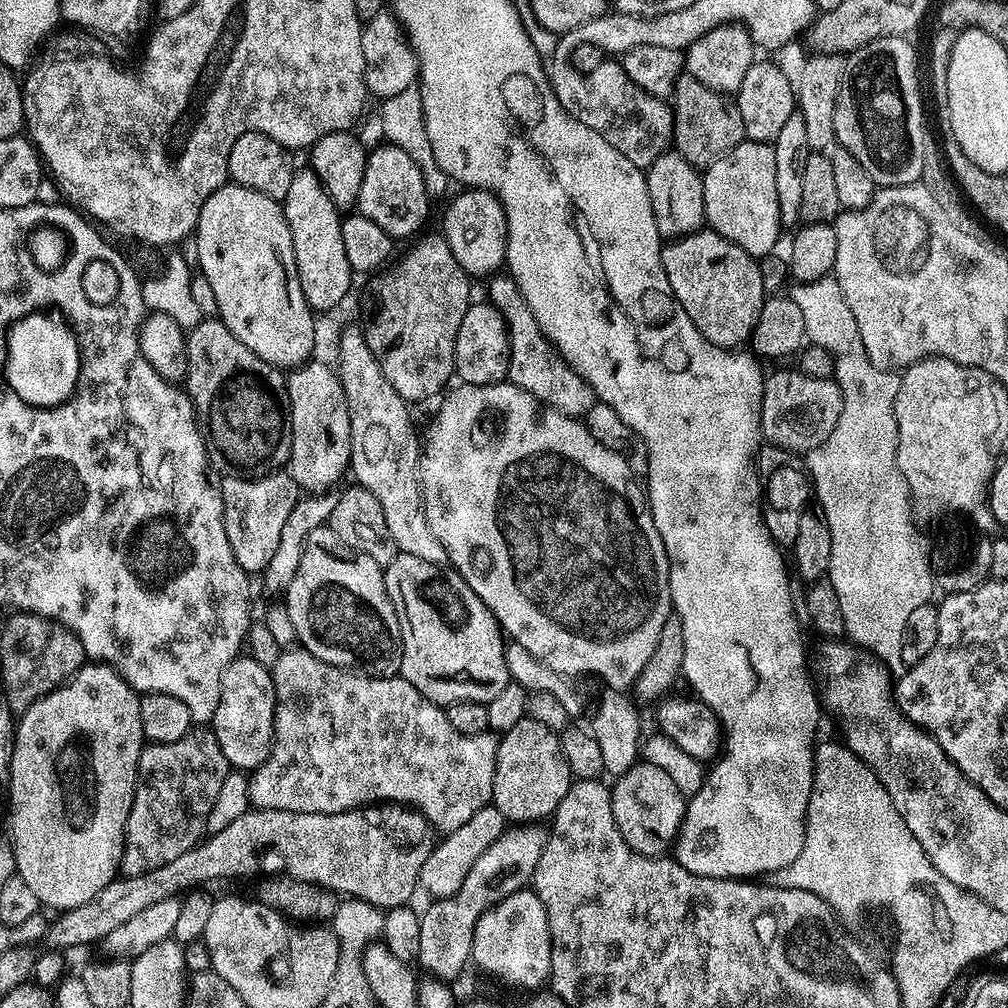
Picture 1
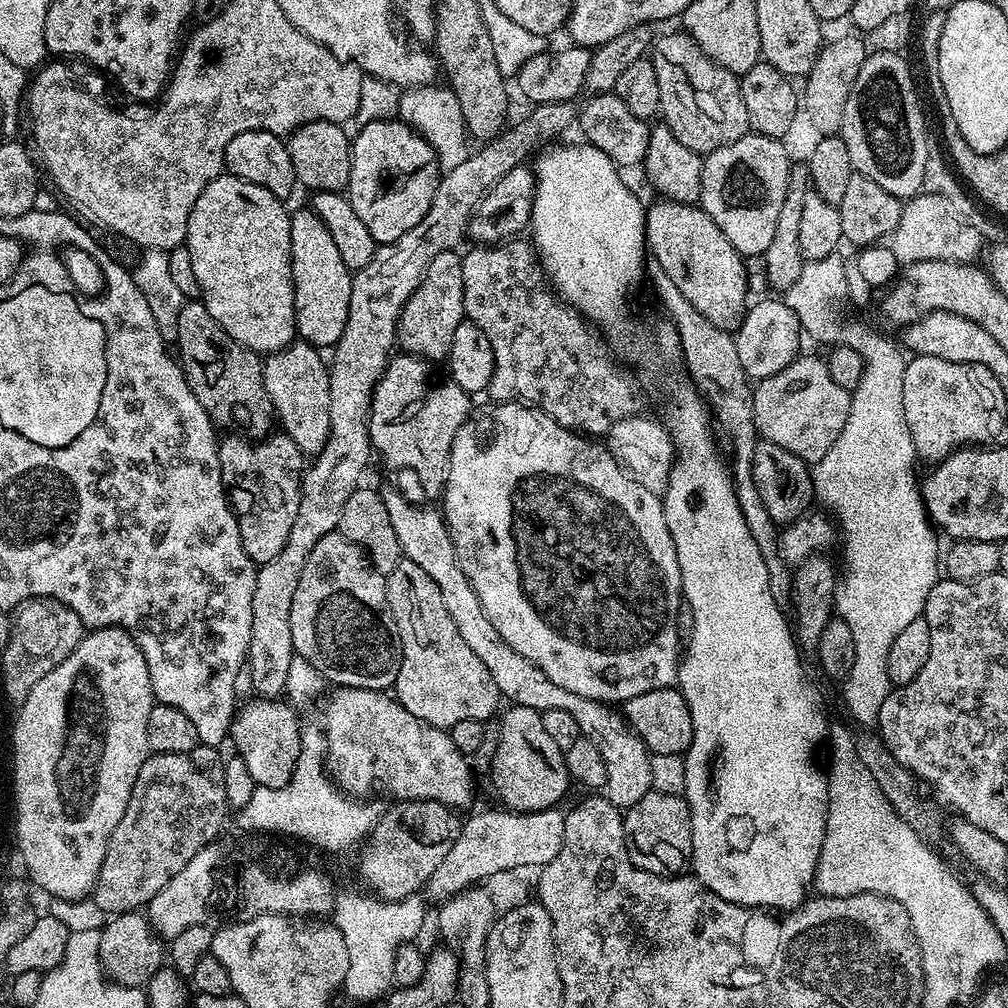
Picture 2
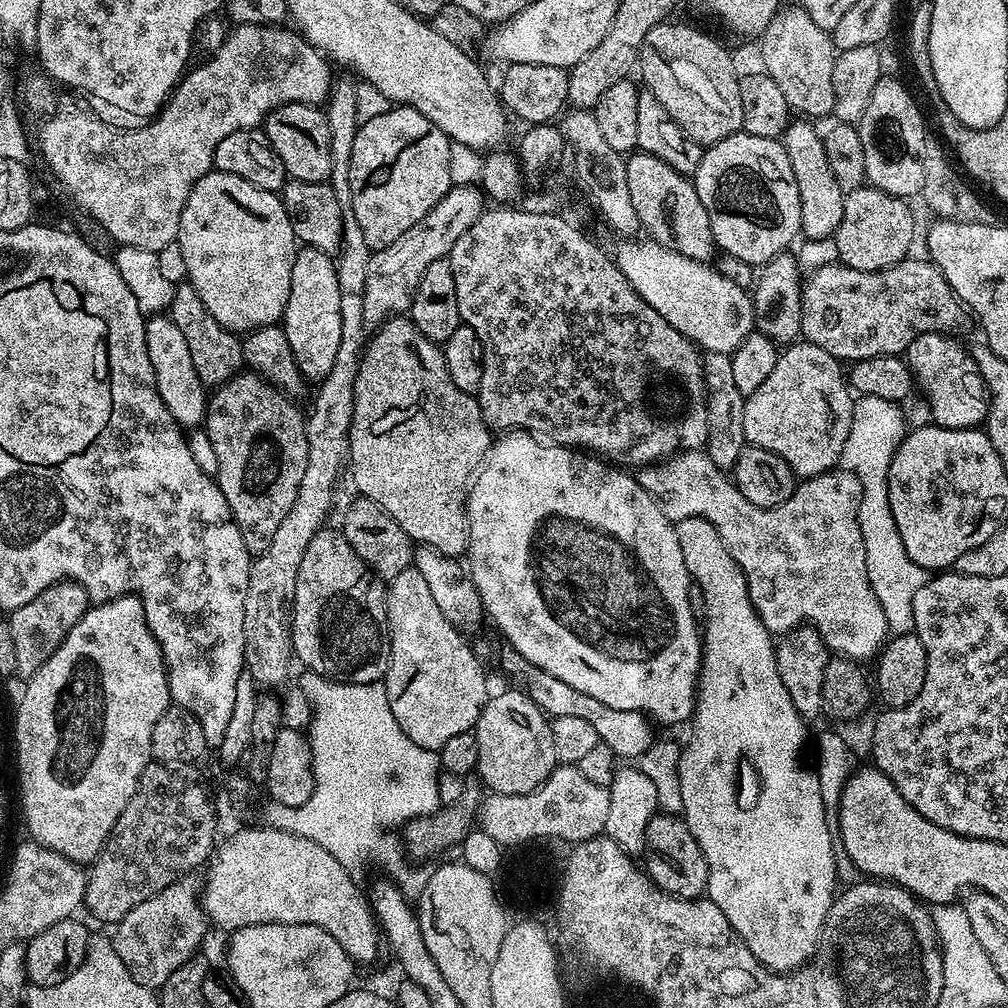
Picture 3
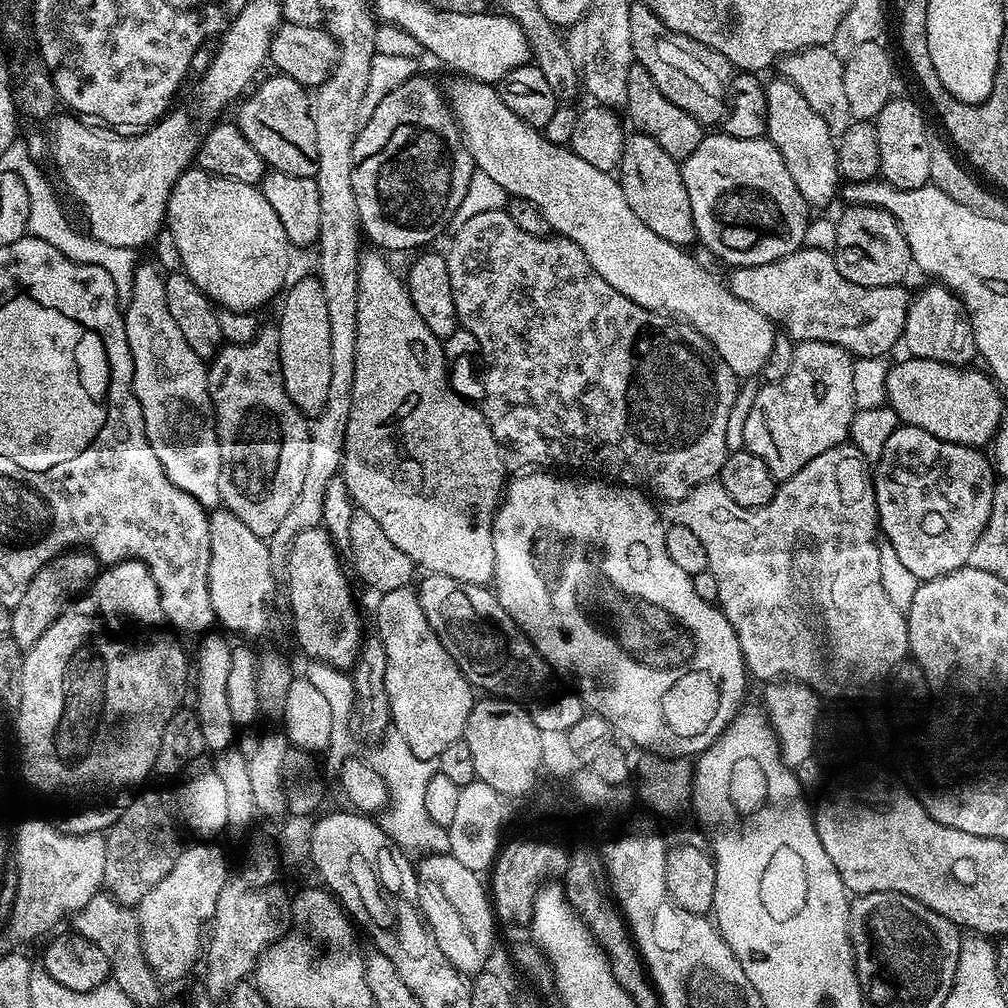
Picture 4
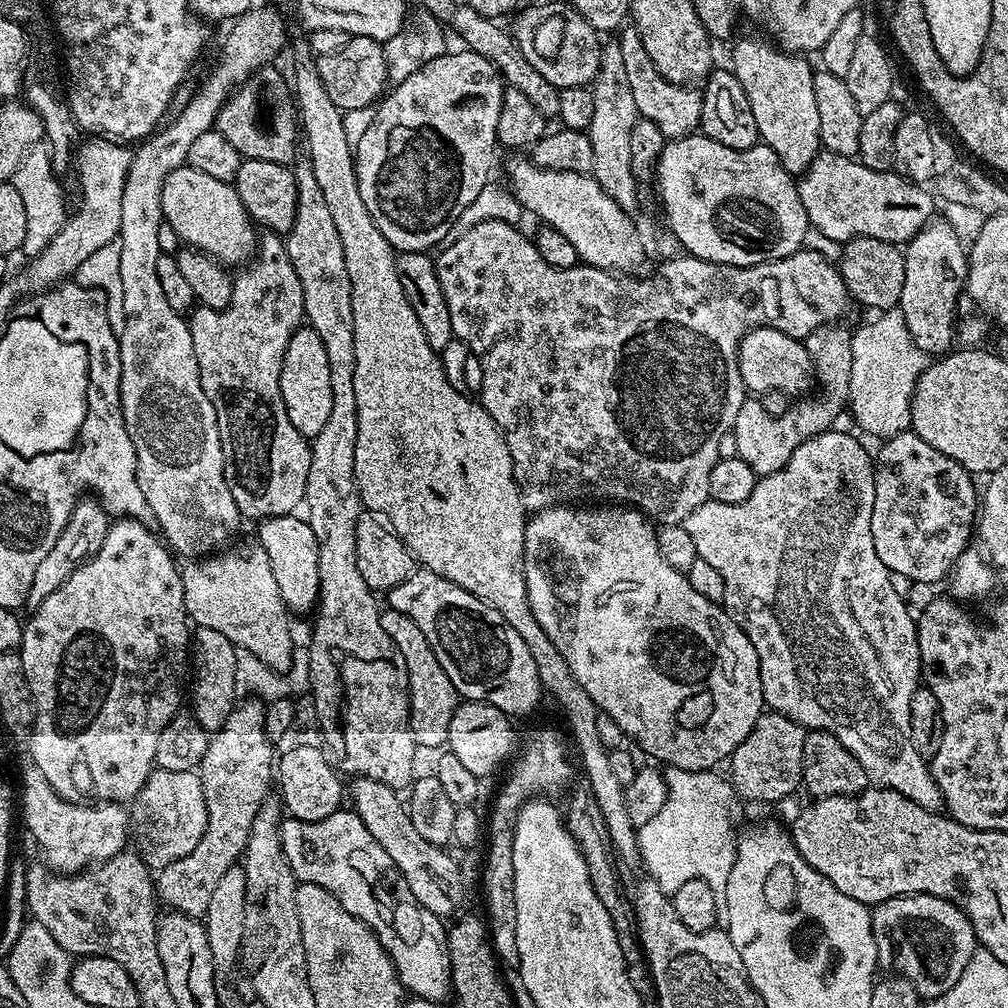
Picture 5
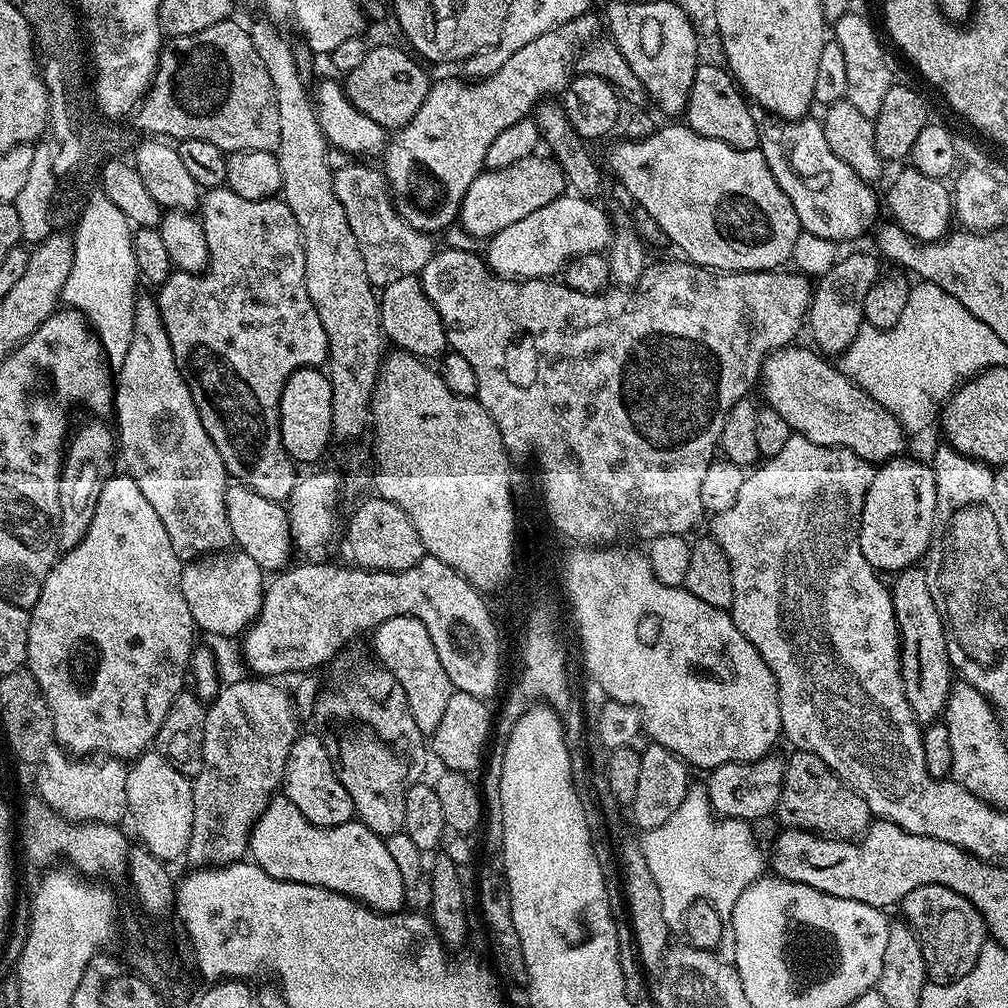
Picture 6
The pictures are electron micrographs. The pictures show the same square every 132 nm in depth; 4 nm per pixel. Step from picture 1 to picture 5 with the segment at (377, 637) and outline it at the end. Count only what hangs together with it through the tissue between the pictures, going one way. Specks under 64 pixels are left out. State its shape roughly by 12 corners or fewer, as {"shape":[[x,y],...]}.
{"shape":[[300,514],[259,521],[282,602],[320,598],[318,538]]}

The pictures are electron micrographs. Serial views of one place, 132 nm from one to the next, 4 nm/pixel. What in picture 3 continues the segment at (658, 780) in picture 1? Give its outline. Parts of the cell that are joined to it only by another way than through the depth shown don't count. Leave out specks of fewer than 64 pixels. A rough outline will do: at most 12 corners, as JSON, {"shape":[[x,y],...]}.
{"shape":[[657,814],[643,867],[662,891],[705,895],[708,863],[686,822]]}

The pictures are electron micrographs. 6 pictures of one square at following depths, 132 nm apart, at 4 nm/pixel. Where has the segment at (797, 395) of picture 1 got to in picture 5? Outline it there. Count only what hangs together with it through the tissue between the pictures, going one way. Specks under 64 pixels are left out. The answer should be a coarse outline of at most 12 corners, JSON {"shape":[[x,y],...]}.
{"shape":[[823,324],[803,340],[817,396],[780,416],[746,398],[737,454],[769,476],[849,403],[853,329]]}

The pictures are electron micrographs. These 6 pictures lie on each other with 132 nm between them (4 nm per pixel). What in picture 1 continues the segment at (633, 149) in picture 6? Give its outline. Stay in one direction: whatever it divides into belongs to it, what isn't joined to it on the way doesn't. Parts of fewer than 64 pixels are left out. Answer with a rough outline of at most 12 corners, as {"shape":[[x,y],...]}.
{"shape":[[771,144],[707,165],[711,231],[764,257],[782,225]]}

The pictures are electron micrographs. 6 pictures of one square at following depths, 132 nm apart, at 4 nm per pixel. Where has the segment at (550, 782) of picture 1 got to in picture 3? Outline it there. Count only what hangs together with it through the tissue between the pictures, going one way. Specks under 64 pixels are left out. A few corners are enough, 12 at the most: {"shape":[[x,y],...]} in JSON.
{"shape":[[523,690],[489,695],[474,731],[489,793],[534,791],[558,764]]}

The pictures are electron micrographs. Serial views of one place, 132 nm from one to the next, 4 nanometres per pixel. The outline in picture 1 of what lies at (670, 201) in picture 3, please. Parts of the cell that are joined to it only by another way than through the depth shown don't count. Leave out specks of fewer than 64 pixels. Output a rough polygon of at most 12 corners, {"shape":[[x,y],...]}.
{"shape":[[711,230],[667,241],[674,298],[711,344],[751,341],[757,257]]}

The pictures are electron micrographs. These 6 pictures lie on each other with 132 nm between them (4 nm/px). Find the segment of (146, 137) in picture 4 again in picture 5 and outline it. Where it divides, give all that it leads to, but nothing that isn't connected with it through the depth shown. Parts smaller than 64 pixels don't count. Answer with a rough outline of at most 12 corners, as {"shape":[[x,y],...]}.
{"shape":[[88,138],[84,209],[31,257],[20,294],[55,288],[120,235],[132,152]]}

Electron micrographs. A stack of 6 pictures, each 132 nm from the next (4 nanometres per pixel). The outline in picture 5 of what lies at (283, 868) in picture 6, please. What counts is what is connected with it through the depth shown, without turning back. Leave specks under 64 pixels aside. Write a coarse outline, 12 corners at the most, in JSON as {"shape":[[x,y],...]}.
{"shape":[[355,811],[285,819],[300,884],[378,938],[413,997],[452,992],[445,921]]}

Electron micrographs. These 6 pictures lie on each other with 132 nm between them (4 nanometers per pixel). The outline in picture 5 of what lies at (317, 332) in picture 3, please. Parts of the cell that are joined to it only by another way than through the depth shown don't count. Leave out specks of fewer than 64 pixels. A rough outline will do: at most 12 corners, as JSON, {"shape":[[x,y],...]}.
{"shape":[[301,326],[282,358],[286,418],[309,438],[330,418],[330,361]]}

